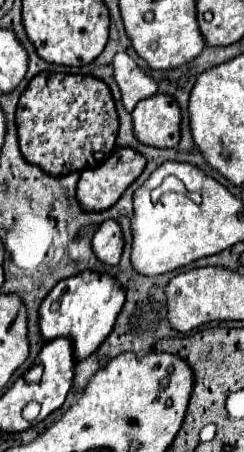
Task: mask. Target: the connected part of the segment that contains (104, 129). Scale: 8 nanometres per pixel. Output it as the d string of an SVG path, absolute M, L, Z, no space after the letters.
M40 72L22 92L16 110L18 142L24 158L52 176L102 166L114 150L118 114L114 98L100 78L88 74Z

